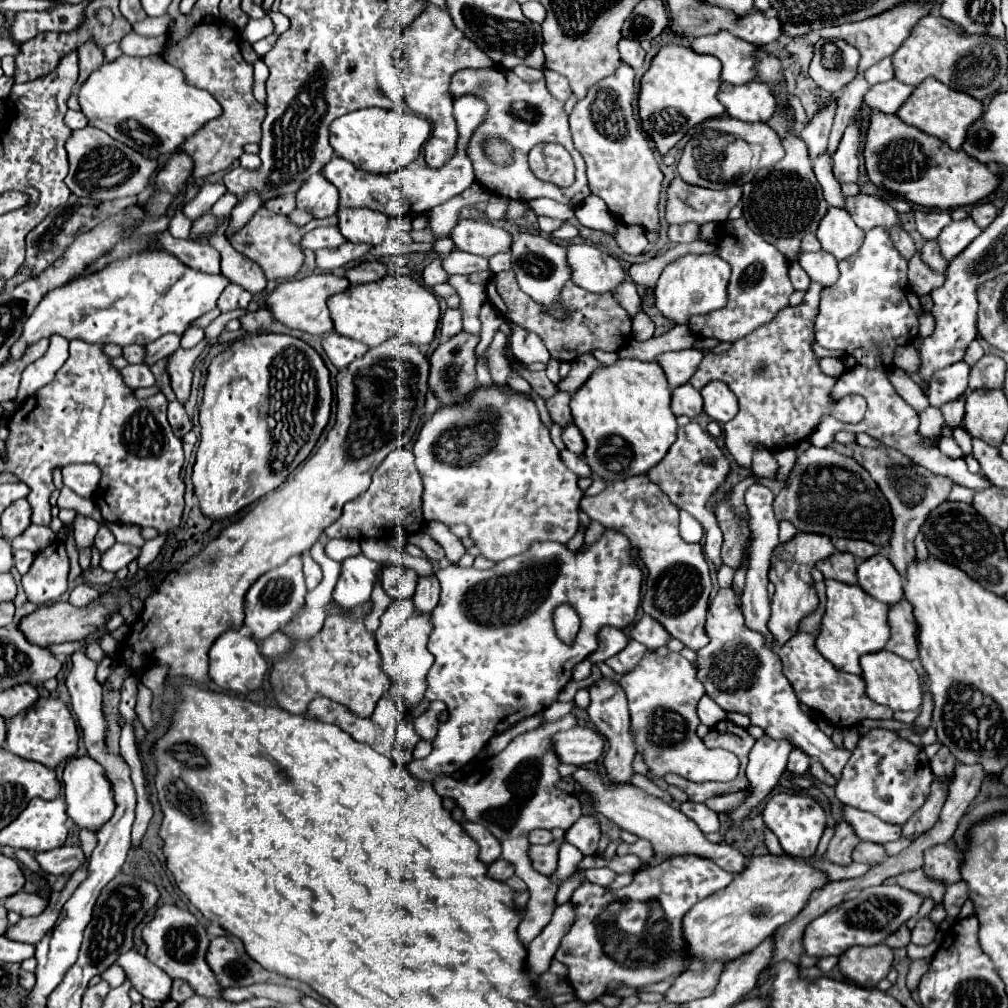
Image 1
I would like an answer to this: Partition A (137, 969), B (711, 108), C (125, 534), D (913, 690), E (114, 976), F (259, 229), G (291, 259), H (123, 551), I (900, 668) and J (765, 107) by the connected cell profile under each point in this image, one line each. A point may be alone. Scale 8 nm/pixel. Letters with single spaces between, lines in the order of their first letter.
A
B
C
D I
E
F G
H
J

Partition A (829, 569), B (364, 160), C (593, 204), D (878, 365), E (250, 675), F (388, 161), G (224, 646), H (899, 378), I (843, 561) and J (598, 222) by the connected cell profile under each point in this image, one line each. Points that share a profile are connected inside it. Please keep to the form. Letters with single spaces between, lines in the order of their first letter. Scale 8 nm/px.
A I
B F
C J
D
E G
H

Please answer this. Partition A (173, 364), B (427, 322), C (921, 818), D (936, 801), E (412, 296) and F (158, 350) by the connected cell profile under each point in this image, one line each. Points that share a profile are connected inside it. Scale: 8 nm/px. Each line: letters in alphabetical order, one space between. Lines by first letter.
A
B E
C D
F

